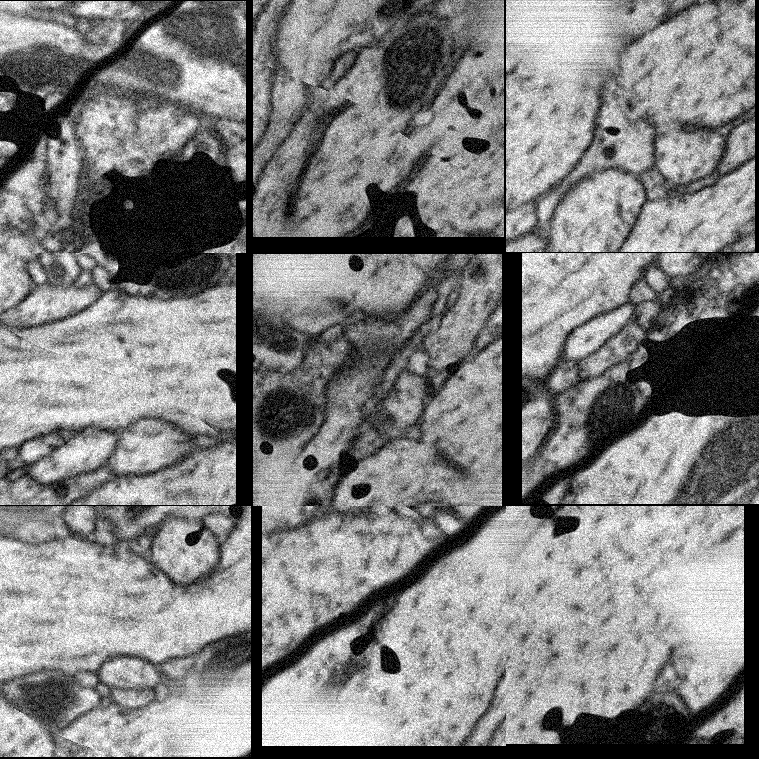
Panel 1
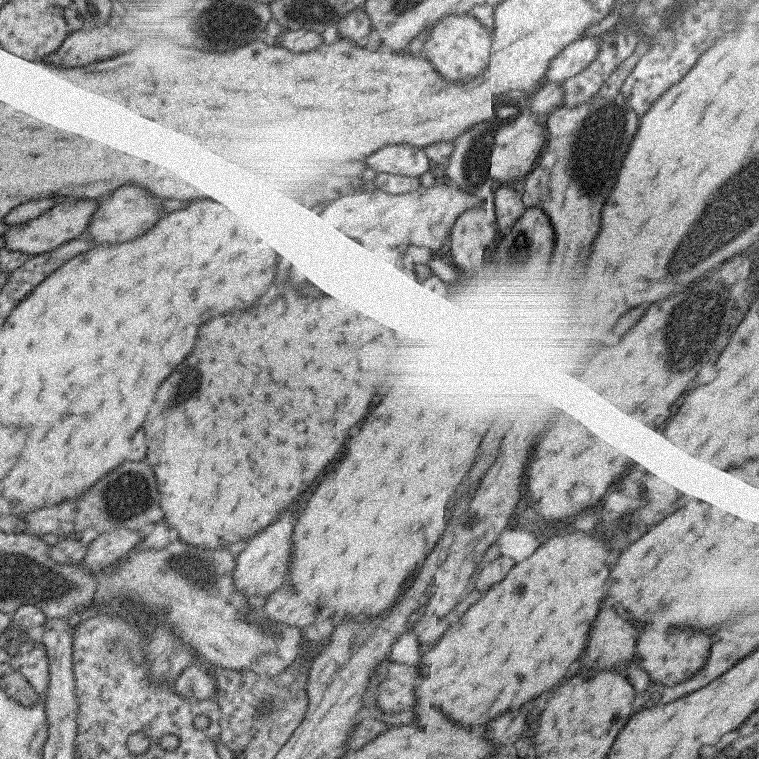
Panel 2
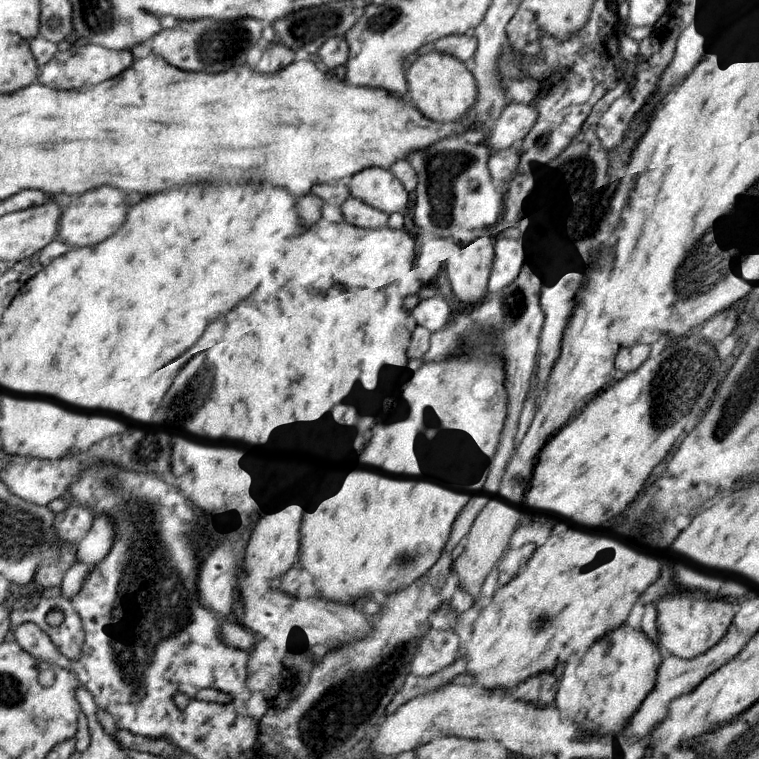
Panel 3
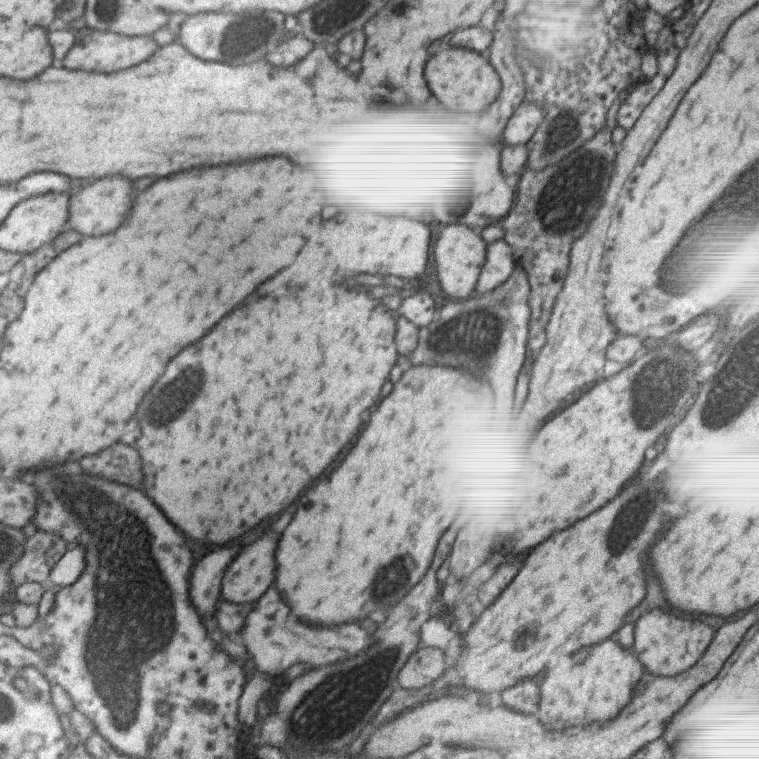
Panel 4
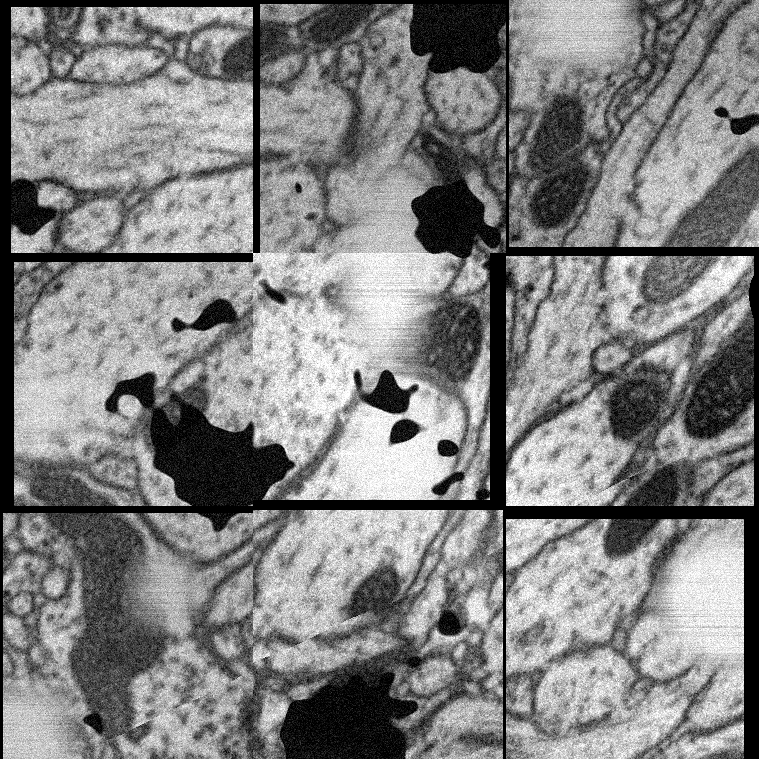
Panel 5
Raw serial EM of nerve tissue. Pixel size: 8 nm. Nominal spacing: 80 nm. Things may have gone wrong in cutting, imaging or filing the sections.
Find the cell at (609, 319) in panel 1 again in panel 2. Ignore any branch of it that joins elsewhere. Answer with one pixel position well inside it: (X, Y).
(575, 58)

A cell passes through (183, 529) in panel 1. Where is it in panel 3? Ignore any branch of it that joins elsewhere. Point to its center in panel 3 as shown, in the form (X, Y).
(443, 88)

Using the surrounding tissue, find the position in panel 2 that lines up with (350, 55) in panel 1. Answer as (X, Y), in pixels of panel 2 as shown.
(637, 309)

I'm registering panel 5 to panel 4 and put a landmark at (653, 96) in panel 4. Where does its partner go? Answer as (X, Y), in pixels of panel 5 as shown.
(646, 93)

